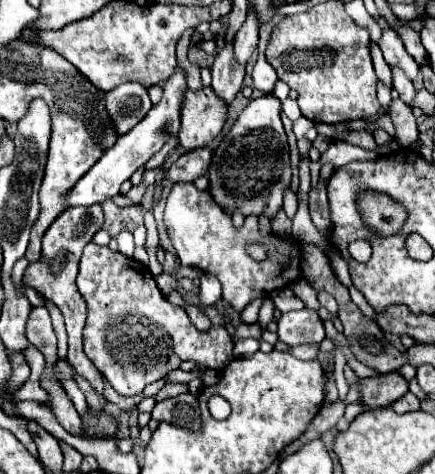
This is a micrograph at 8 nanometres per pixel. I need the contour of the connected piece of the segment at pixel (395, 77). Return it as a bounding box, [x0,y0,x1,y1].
[392,69,416,105]

